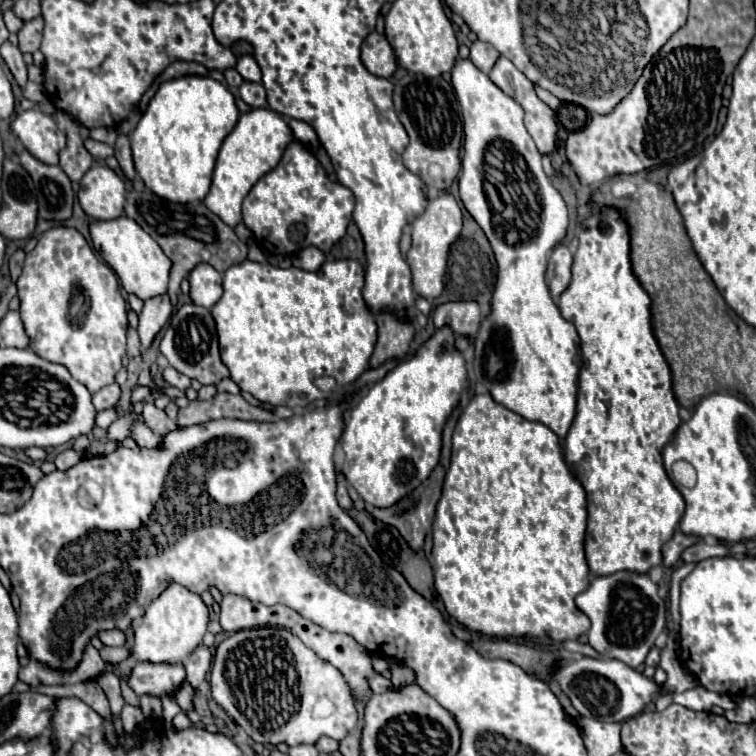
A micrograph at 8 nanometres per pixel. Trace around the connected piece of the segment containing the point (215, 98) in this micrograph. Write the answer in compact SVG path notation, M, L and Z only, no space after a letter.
M184 75L162 81L130 135L138 175L158 197L174 203L202 201L210 189L220 145L238 117L234 95L212 77Z

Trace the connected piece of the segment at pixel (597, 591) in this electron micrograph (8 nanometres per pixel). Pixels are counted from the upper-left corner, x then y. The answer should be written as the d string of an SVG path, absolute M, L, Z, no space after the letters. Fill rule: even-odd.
M618 571L606 577L594 577L590 587L576 597L576 605L590 619L588 643L604 659L618 659L636 669L644 663L666 623L666 607L658 595L658 585L648 575Z

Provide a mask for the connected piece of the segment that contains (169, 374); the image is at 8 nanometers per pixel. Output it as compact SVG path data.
M170 365L164 369L164 379L166 379L170 385L178 387L180 391L186 391L186 389L190 387L190 379L188 379L186 375L174 371L174 367L170 367Z

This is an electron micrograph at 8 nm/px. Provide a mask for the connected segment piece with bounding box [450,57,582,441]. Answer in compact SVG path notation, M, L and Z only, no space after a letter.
M456 59L452 67L452 87L464 115L464 157L460 177L460 199L474 221L484 229L498 263L498 281L492 295L490 315L484 317L476 335L476 357L472 363L472 379L482 383L492 397L512 409L514 413L540 421L550 427L560 441L564 441L576 415L576 385L582 365L580 339L576 327L562 319L546 285L546 259L554 245L558 245L568 227L568 211L560 193L552 187L542 169L542 155L538 153L530 133L524 127L522 107L496 87L486 73L482 73L470 59Z

